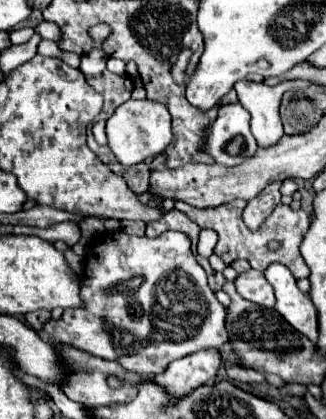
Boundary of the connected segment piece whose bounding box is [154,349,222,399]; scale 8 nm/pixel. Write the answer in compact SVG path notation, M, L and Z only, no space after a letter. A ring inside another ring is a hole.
M202 349L182 359L176 359L162 375L156 375L154 379L162 383L166 389L170 389L172 399L176 399L190 393L192 387L212 383L220 363L222 359L218 349Z

